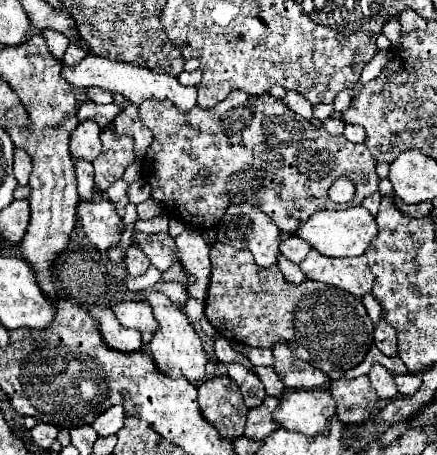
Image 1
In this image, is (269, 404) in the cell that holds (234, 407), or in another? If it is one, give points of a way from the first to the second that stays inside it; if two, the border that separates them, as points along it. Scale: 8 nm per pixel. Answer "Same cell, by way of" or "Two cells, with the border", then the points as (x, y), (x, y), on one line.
Two cells, with the border (243, 435), (243, 429), (246, 425), (246, 416), (249, 409)

